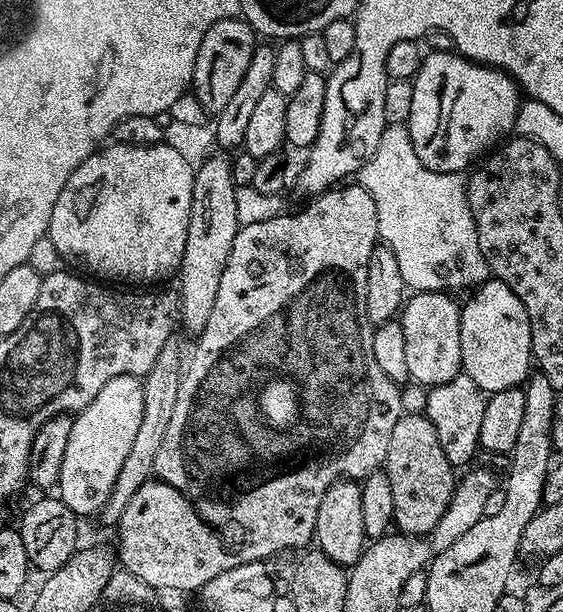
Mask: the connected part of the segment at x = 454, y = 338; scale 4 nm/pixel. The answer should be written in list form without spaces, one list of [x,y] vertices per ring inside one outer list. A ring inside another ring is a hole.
[[[414,292],[401,309],[400,323],[404,330],[404,351],[408,362],[408,374],[413,383],[426,384],[425,386],[443,384],[456,378],[462,372],[462,359],[460,358],[462,309],[459,301],[454,301],[450,296],[453,295],[446,292]]]

